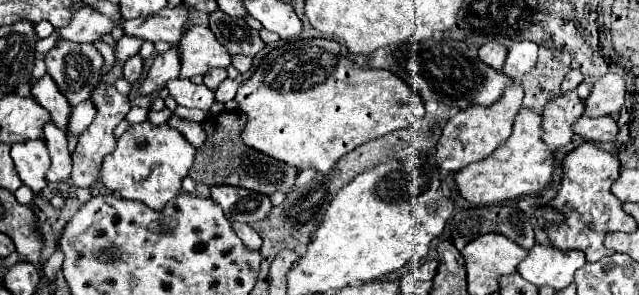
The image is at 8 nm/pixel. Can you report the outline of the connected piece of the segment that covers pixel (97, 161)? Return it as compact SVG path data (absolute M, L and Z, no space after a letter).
M99 85L93 91L93 101L97 105L97 117L93 119L93 123L89 125L89 129L85 133L81 133L77 149L73 151L73 169L71 169L71 183L75 187L93 187L99 181L99 173L101 173L101 163L103 159L113 153L113 149L117 149L117 137L113 135L117 123L121 123L125 119L125 115L131 109L131 101L121 95L117 89L105 89L103 85Z

